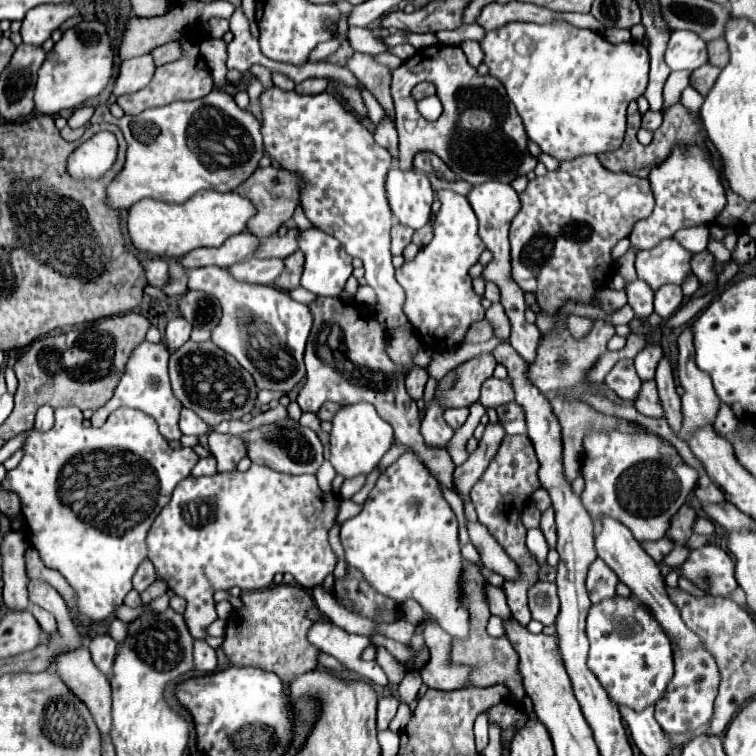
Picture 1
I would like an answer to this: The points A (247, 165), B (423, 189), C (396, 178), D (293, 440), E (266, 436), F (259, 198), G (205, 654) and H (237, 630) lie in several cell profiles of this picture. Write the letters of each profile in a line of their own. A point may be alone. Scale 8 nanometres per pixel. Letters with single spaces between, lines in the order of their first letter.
A
B C
D E
F
G
H

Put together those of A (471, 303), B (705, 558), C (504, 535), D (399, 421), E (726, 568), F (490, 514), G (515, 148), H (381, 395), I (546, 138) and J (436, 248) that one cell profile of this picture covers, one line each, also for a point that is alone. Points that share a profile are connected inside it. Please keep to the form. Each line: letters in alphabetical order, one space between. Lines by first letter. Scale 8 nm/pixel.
A J
B E
C F
D H
G
I

